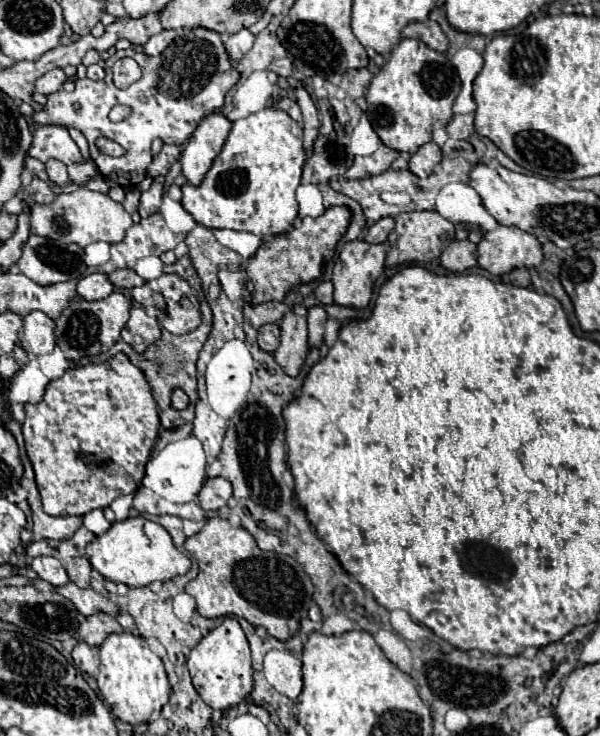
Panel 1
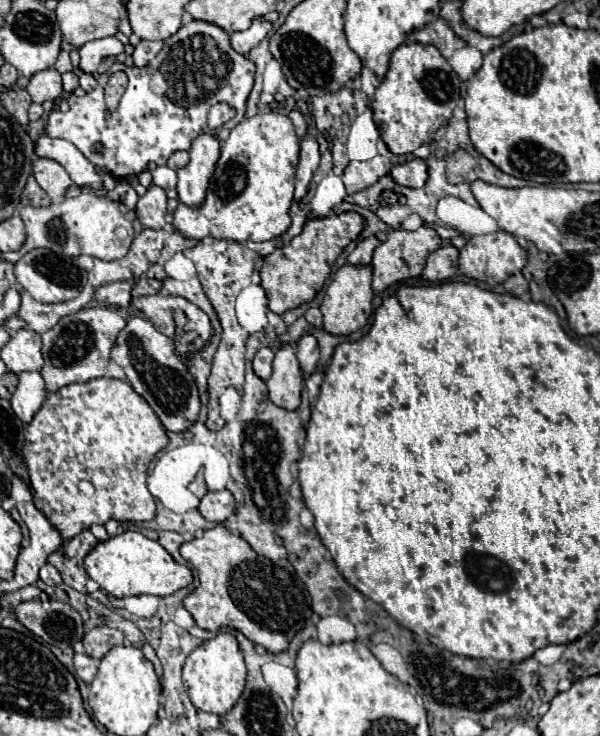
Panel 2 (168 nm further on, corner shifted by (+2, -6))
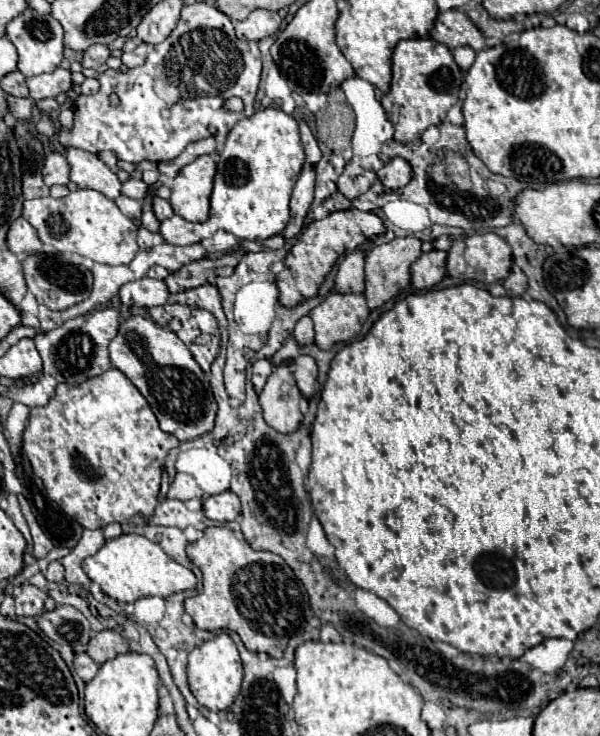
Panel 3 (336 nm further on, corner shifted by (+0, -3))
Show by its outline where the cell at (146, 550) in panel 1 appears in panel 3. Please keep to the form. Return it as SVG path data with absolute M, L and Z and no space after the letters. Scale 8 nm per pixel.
M136 533L120 535L118 539L106 541L96 555L90 555L82 561L82 569L94 583L100 585L100 589L110 599L116 599L120 603L134 603L136 599L148 595L166 599L178 591L196 587L196 577L190 569L168 557L156 543Z

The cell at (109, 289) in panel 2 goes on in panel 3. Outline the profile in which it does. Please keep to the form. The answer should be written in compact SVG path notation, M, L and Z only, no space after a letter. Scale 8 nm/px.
M138 279L132 283L126 283L120 289L120 301L128 307L158 307L168 301L170 293L166 293L166 283L158 279Z

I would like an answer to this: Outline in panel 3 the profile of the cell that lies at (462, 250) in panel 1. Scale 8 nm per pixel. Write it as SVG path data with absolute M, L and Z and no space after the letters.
M428 251L418 257L418 261L410 267L412 287L414 289L430 289L438 285L446 275L446 253L444 251Z

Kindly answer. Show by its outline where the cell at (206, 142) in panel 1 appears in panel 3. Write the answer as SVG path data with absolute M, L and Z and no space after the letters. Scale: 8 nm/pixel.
M202 155L192 165L182 167L170 189L170 205L174 213L190 223L204 223L210 211L214 175L216 163L212 155Z

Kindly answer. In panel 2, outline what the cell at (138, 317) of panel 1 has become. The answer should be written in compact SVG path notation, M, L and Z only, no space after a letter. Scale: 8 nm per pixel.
M140 316L128 320L112 348L112 360L126 372L132 388L152 406L166 430L182 432L196 422L200 412L196 382L186 364L178 358L178 354L174 354L174 342L158 332L150 320Z

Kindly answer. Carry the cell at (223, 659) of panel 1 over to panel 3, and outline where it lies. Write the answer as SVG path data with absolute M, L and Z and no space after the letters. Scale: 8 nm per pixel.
M222 633L210 641L204 641L188 655L188 683L202 707L224 711L230 707L230 703L234 703L234 695L238 695L242 683L242 661L230 635Z

